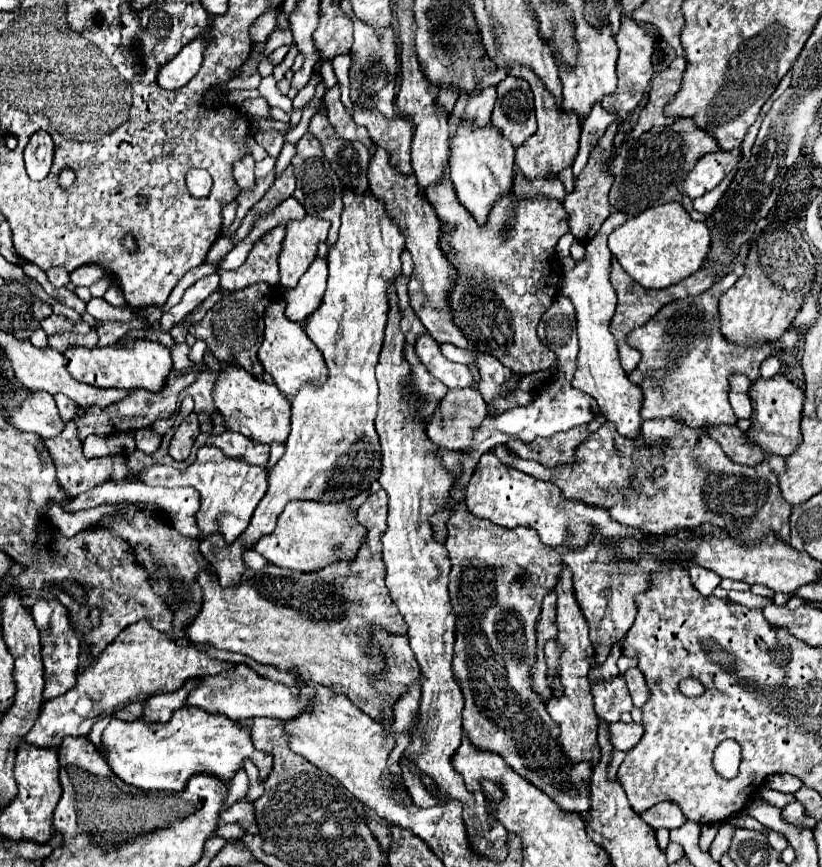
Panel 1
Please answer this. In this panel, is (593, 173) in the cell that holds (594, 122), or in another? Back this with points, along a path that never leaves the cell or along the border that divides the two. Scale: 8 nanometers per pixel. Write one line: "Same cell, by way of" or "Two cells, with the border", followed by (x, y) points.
Two cells, with the border (575, 178), (585, 168), (589, 153), (593, 145), (596, 145), (596, 140), (600, 139), (600, 136), (603, 135), (610, 124), (615, 123)

